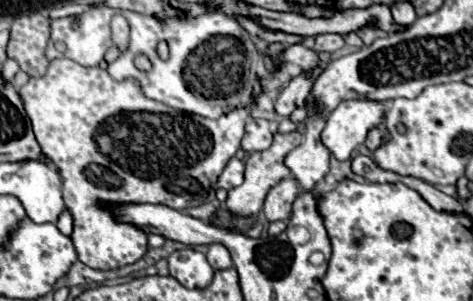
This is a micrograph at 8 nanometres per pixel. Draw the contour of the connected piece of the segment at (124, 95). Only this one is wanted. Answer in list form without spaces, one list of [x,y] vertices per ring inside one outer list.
[[[56,59],[48,65],[42,77],[30,77],[28,83],[20,87],[20,97],[24,99],[24,109],[32,121],[34,135],[44,155],[52,159],[54,169],[62,177],[64,203],[74,217],[74,231],[70,239],[78,259],[92,269],[108,271],[136,263],[148,251],[148,235],[128,223],[116,223],[108,211],[96,207],[100,201],[162,203],[178,211],[202,205],[208,191],[216,185],[222,169],[240,147],[244,125],[256,103],[256,93],[262,93],[260,81],[254,83],[254,95],[246,107],[234,109],[220,119],[208,119],[176,111],[164,103],[148,99],[134,79],[116,81],[106,69],[84,67],[70,59]]]

